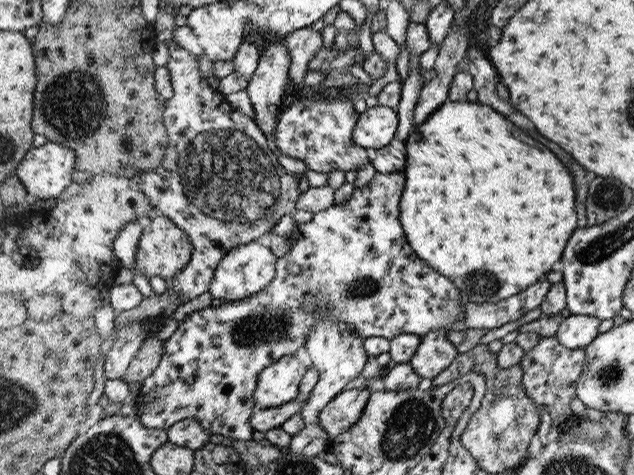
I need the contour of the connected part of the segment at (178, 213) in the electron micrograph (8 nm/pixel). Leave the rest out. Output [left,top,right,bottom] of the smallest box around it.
[135,39,300,300]

